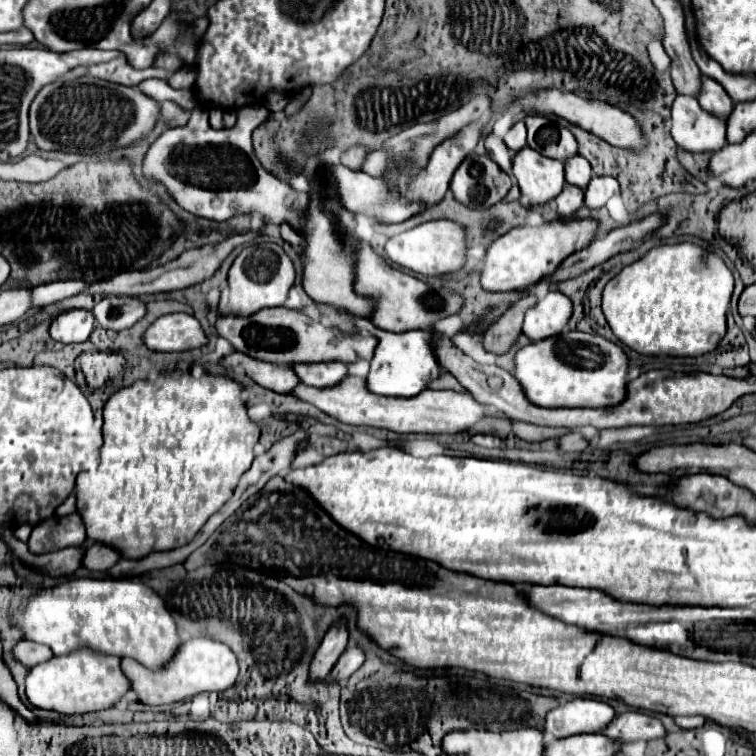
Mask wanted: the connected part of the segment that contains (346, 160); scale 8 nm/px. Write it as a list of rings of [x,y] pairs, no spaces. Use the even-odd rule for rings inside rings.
[[[363,146],[351,147],[349,151],[345,151],[341,155],[341,163],[349,169],[359,169],[361,167],[361,161],[365,159],[365,155],[369,153],[368,149]]]

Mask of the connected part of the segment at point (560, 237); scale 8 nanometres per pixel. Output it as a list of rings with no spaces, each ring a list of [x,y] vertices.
[[[557,219],[539,227],[513,227],[489,245],[481,271],[481,285],[487,291],[525,291],[537,281],[551,277],[569,255],[589,247],[595,241],[597,229],[599,223],[595,219]]]

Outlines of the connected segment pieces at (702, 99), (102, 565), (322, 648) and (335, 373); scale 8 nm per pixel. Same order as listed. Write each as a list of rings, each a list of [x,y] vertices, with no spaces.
[[[709,77],[701,79],[701,93],[699,93],[699,103],[701,107],[705,107],[705,111],[713,111],[715,115],[725,115],[725,119],[729,119],[731,111],[733,111],[733,101],[729,99],[729,95],[725,93],[725,89]]]
[[[93,543],[87,547],[83,555],[83,567],[87,571],[107,571],[119,561],[119,553],[111,547],[105,547],[103,543]]]
[[[337,621],[325,635],[325,639],[321,641],[311,667],[309,667],[309,681],[317,683],[317,681],[325,681],[325,677],[329,675],[329,671],[333,669],[333,665],[337,663],[337,659],[341,657],[341,653],[347,647],[347,625],[345,621]]]
[[[303,363],[301,367],[293,369],[297,371],[297,377],[311,387],[331,387],[347,375],[345,363],[311,363],[309,367]]]

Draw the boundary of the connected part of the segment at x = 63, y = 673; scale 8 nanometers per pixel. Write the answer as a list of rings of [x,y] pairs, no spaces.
[[[91,649],[53,657],[29,669],[25,685],[27,697],[35,707],[57,711],[59,715],[85,715],[111,709],[129,691],[129,679],[121,671],[121,659],[111,655],[97,655]]]

